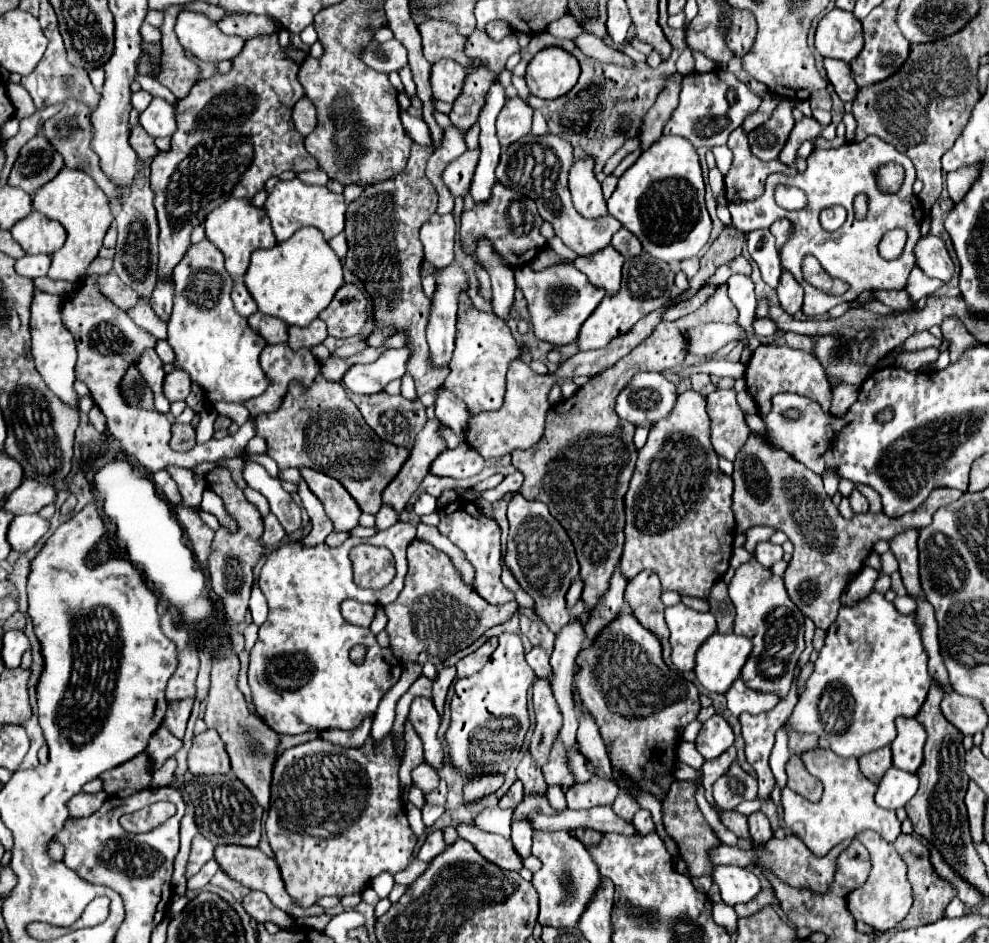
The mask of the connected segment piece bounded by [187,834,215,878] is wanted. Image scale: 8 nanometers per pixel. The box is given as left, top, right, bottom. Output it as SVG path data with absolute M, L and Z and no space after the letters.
M197 834L193 838L193 844L191 844L191 856L189 856L189 864L187 864L187 878L195 876L201 866L213 858L213 852L215 852L215 844L211 840L207 840L203 834Z

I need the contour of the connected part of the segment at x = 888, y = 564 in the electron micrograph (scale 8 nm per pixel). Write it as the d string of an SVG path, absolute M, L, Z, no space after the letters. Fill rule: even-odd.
M891 550L885 552L885 554L881 554L881 562L883 562L883 574L893 574L899 568L897 558L895 558L895 554Z

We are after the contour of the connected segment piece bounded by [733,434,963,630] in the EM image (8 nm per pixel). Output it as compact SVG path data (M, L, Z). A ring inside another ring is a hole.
M751 434L743 452L735 460L733 472L735 492L733 492L733 512L737 522L737 532L747 532L751 526L773 526L789 536L795 546L789 570L785 572L785 588L789 598L797 608L809 616L817 628L827 630L841 608L841 594L847 584L863 568L863 560L869 556L871 546L879 540L891 540L893 536L915 528L921 530L931 524L933 514L959 500L961 490L937 488L931 496L915 510L899 518L889 518L885 514L855 514L853 520L845 520L831 498L823 492L823 480L815 476L807 466L791 460L787 452L767 448L759 436Z

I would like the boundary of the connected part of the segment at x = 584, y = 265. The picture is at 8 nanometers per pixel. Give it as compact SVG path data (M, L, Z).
M607 246L603 252L595 252L595 256L579 256L575 258L575 266L595 288L603 288L605 294L613 296L619 292L623 256L615 248Z

